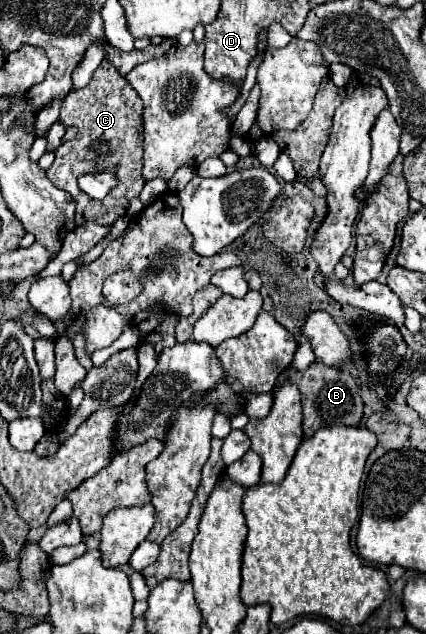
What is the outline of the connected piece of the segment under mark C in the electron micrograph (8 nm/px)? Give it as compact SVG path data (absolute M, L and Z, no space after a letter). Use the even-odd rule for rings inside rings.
M104 59L94 71L90 83L84 89L72 89L60 107L58 121L78 129L76 137L62 143L56 151L56 159L46 171L48 179L62 191L76 199L76 225L86 221L98 225L112 225L118 217L124 217L128 201L138 197L146 179L142 177L142 101L130 83L118 73L118 69ZM100 167L118 169L118 185L106 199L86 199L76 185L78 175L86 171L100 171Z

